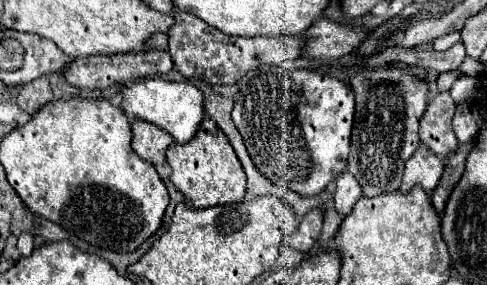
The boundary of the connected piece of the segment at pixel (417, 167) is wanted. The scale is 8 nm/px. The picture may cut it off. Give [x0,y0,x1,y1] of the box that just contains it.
[400,144,444,194]

